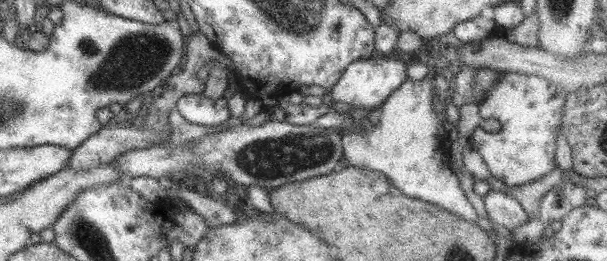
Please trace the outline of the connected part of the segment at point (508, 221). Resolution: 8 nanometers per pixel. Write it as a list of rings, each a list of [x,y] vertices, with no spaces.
[[[489,190],[484,194],[483,204],[488,220],[502,226],[503,232],[516,228],[529,219],[518,200],[500,190]]]

